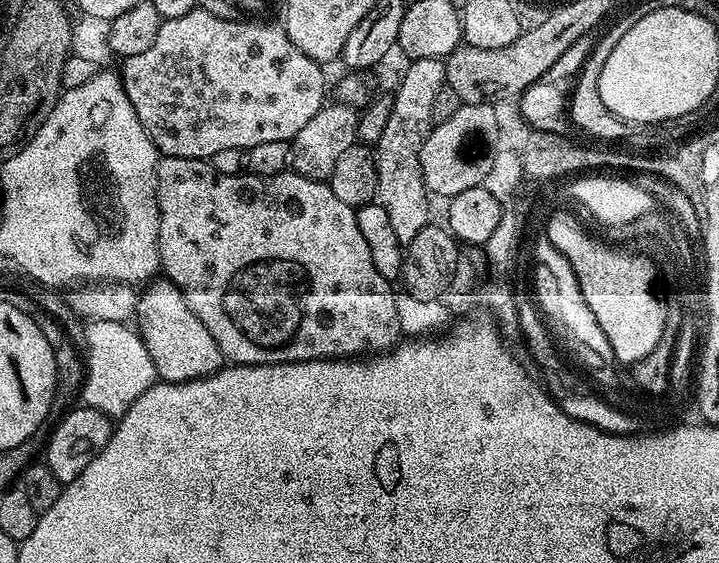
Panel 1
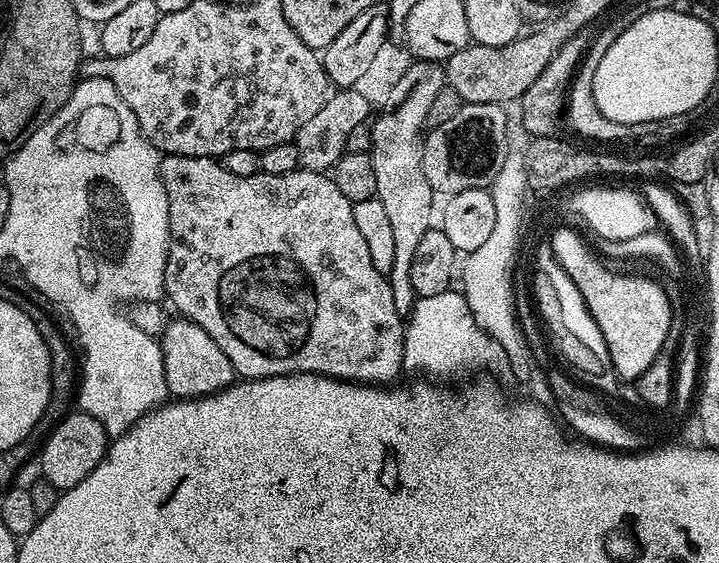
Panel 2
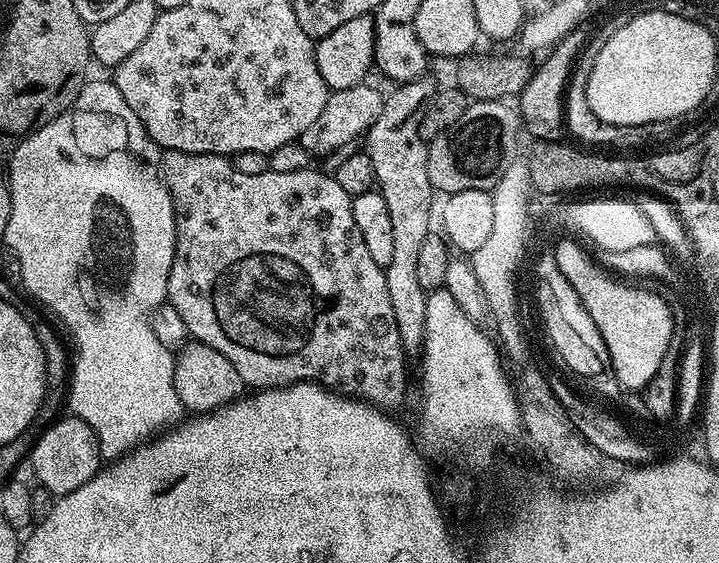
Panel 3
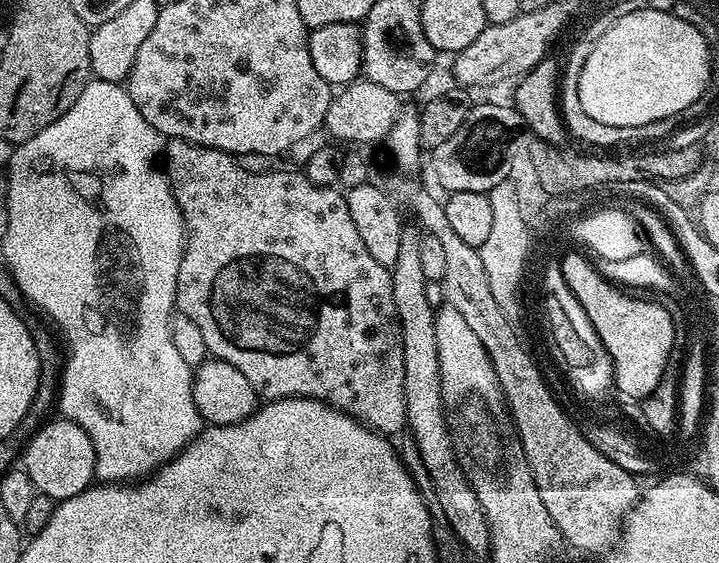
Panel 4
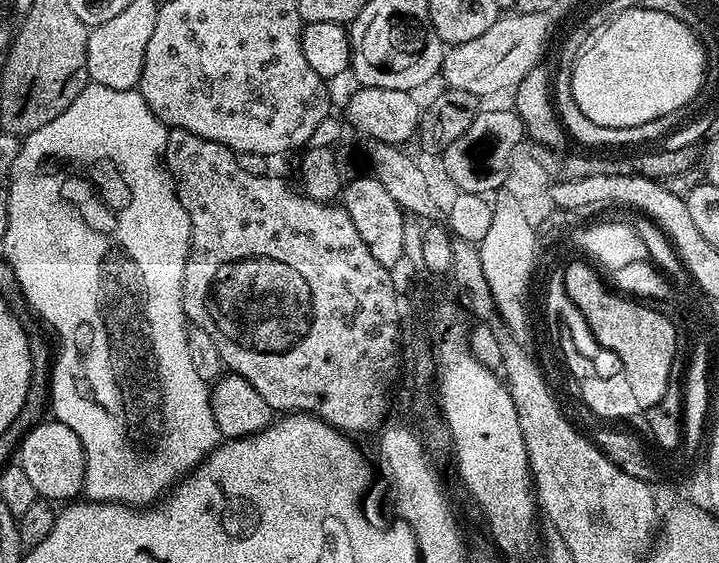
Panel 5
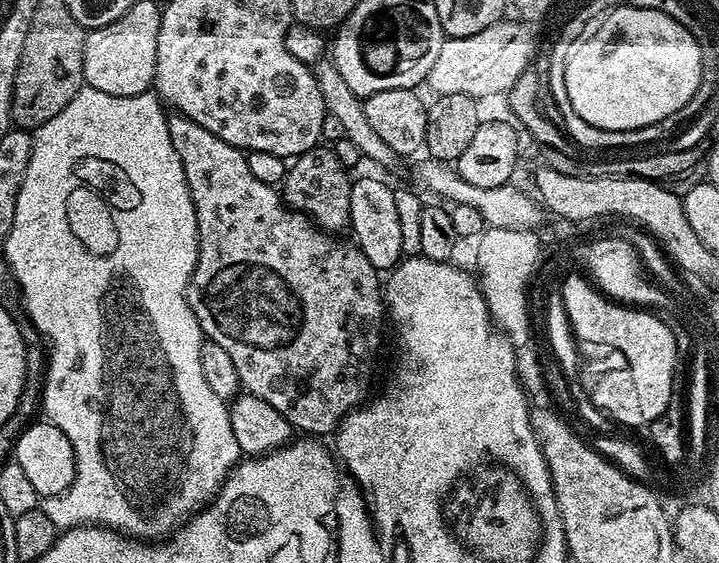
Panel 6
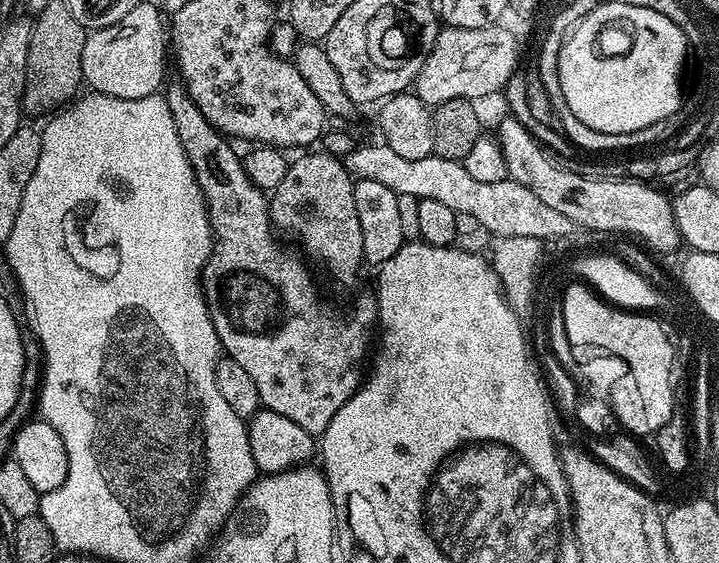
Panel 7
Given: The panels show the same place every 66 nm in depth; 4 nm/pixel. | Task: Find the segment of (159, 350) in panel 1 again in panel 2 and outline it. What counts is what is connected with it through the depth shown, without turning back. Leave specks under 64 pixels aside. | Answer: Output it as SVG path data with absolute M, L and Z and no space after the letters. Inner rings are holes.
M175 319L165 323L164 334L159 337L169 397L199 398L231 385L237 379L236 371L230 366L230 358L222 354L218 342L214 342L214 338L210 338L210 334L193 320Z

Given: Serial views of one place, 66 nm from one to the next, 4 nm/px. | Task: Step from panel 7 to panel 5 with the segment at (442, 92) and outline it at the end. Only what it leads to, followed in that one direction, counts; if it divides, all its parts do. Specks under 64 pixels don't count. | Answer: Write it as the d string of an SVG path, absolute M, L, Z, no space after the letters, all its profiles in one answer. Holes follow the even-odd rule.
M516 12L501 15L486 33L470 42L453 45L445 51L441 77L449 87L466 90L477 98L506 89L509 91L541 63L550 27L551 19L542 13Z

